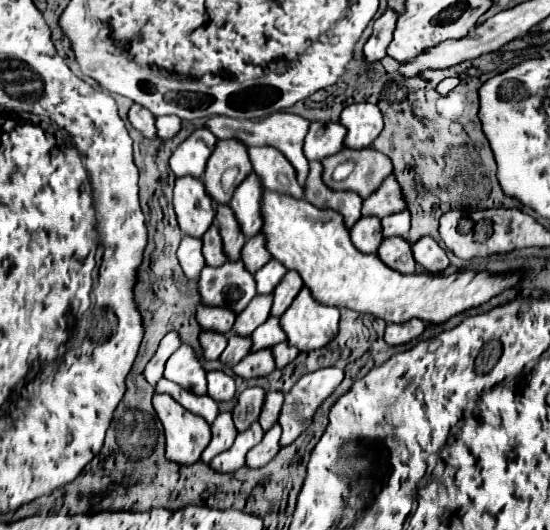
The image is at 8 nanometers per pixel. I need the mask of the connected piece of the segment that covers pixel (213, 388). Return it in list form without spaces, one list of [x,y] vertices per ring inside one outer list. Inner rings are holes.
[[[210,371],[208,373],[208,395],[214,401],[228,401],[236,393],[234,379],[230,375],[224,375],[222,371]]]

